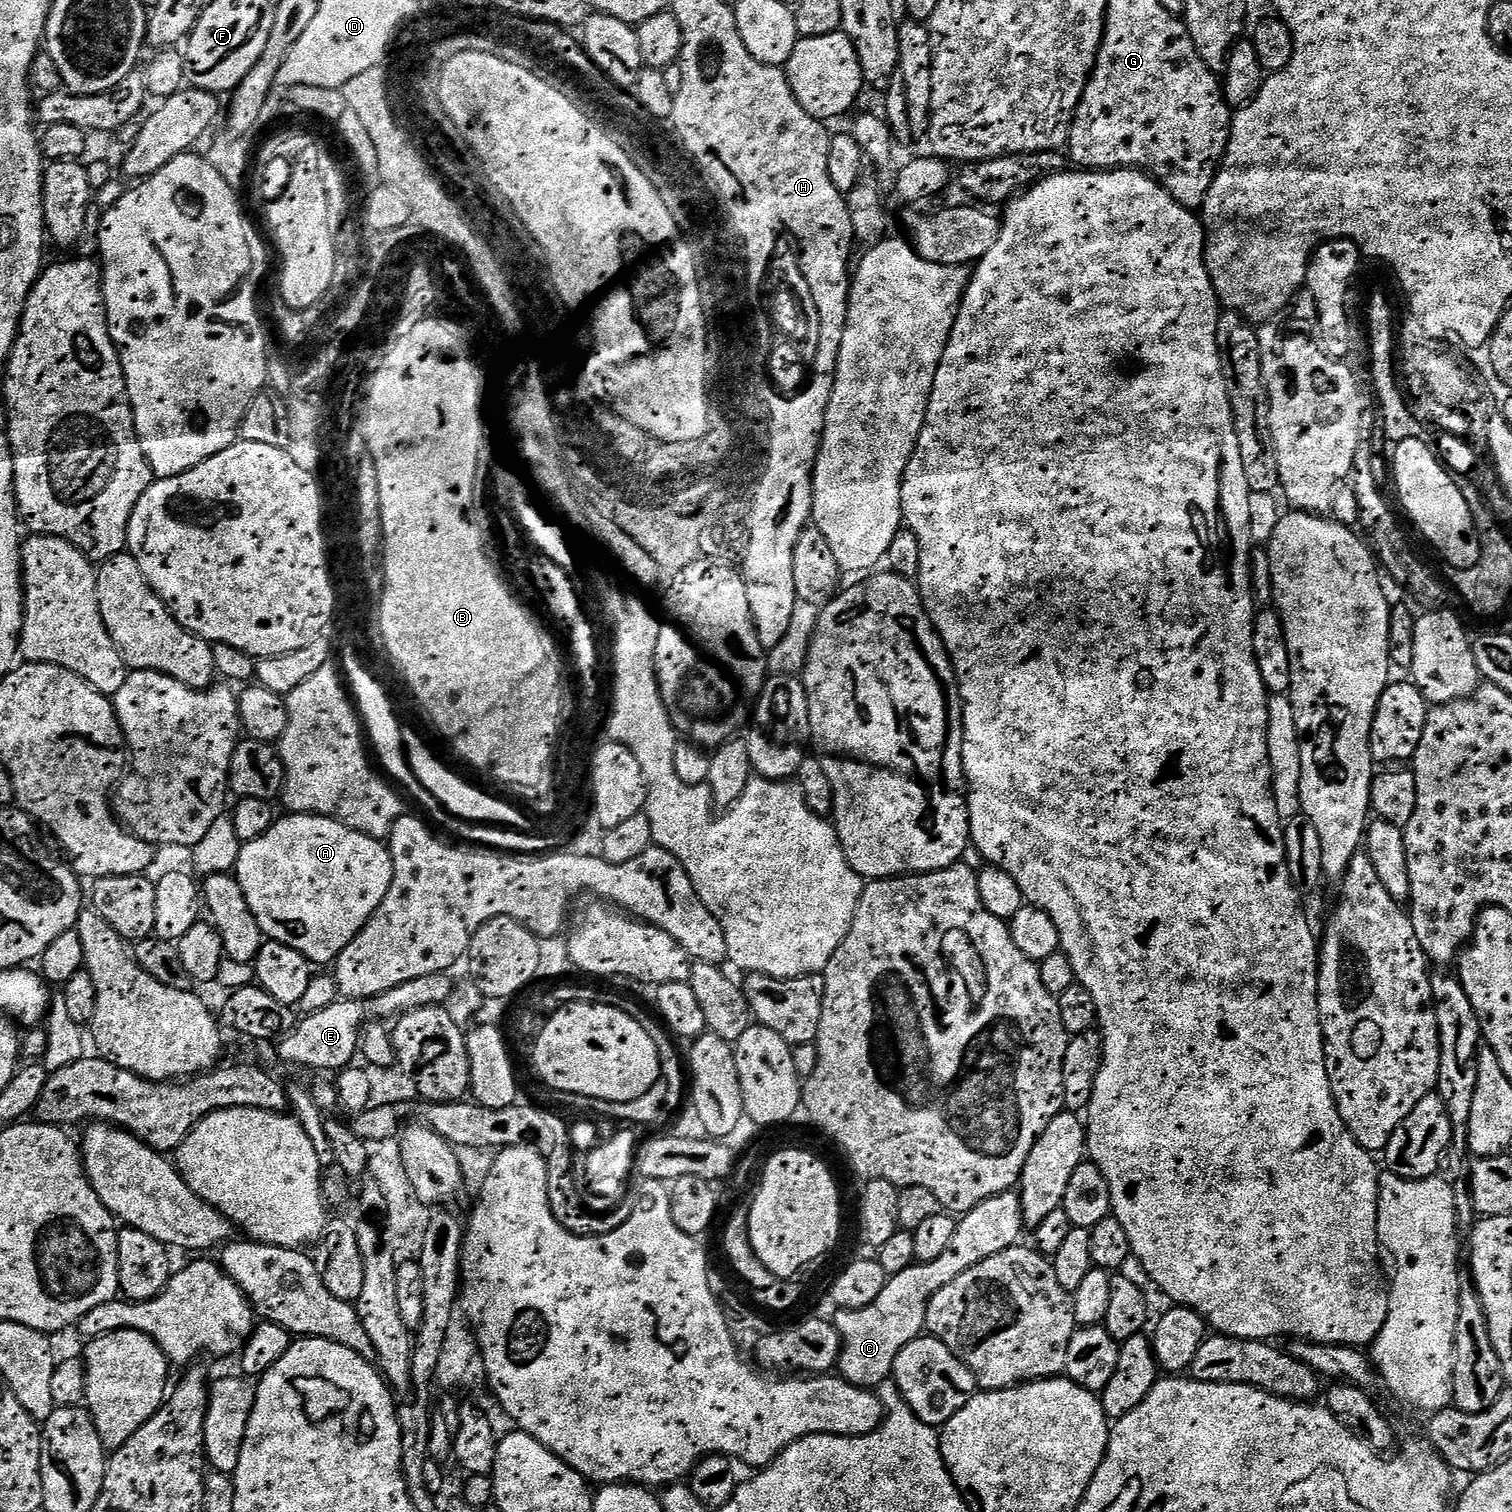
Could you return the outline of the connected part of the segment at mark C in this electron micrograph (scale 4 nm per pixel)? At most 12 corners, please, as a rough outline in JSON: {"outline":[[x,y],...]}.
{"outline":[[1015,1191],[959,1217],[952,1246],[837,1311],[838,1372],[875,1389],[926,1328],[928,1302],[1017,1247]]}

